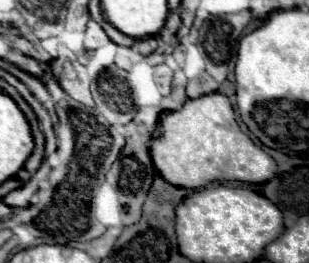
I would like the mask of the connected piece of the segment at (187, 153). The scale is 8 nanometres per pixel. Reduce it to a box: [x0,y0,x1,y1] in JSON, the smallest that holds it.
[149,93,277,189]

